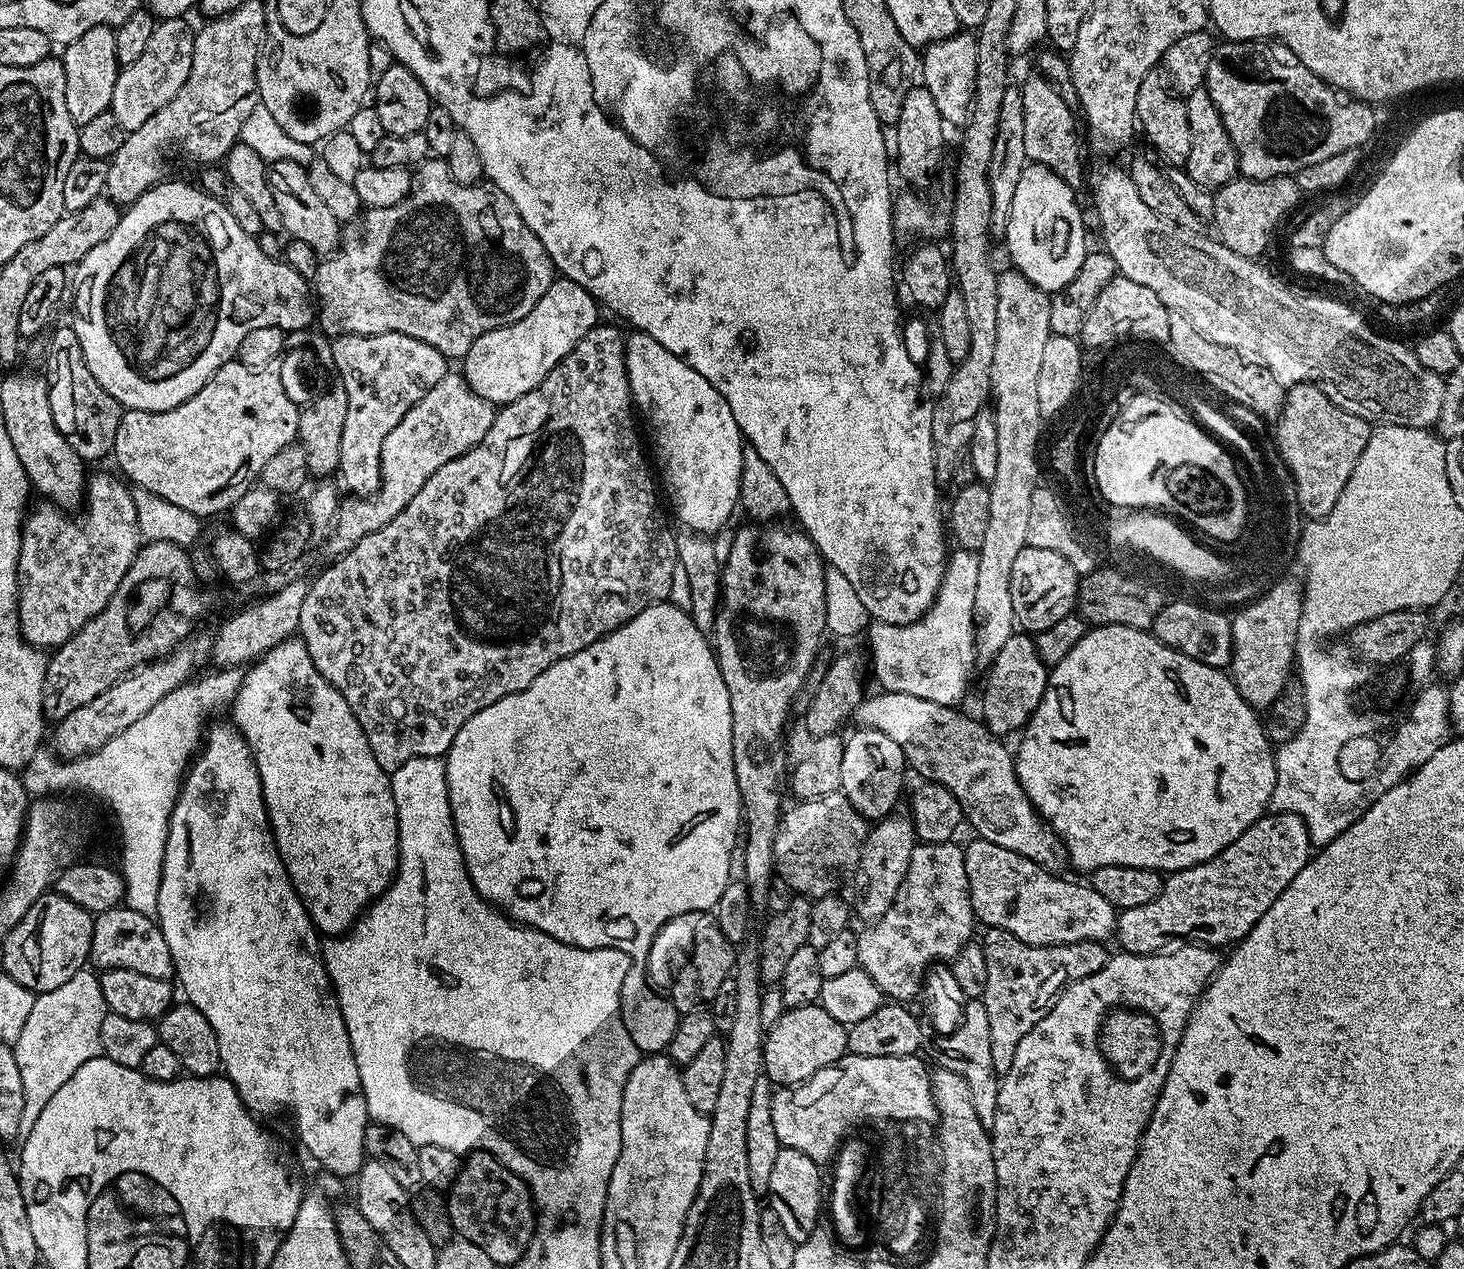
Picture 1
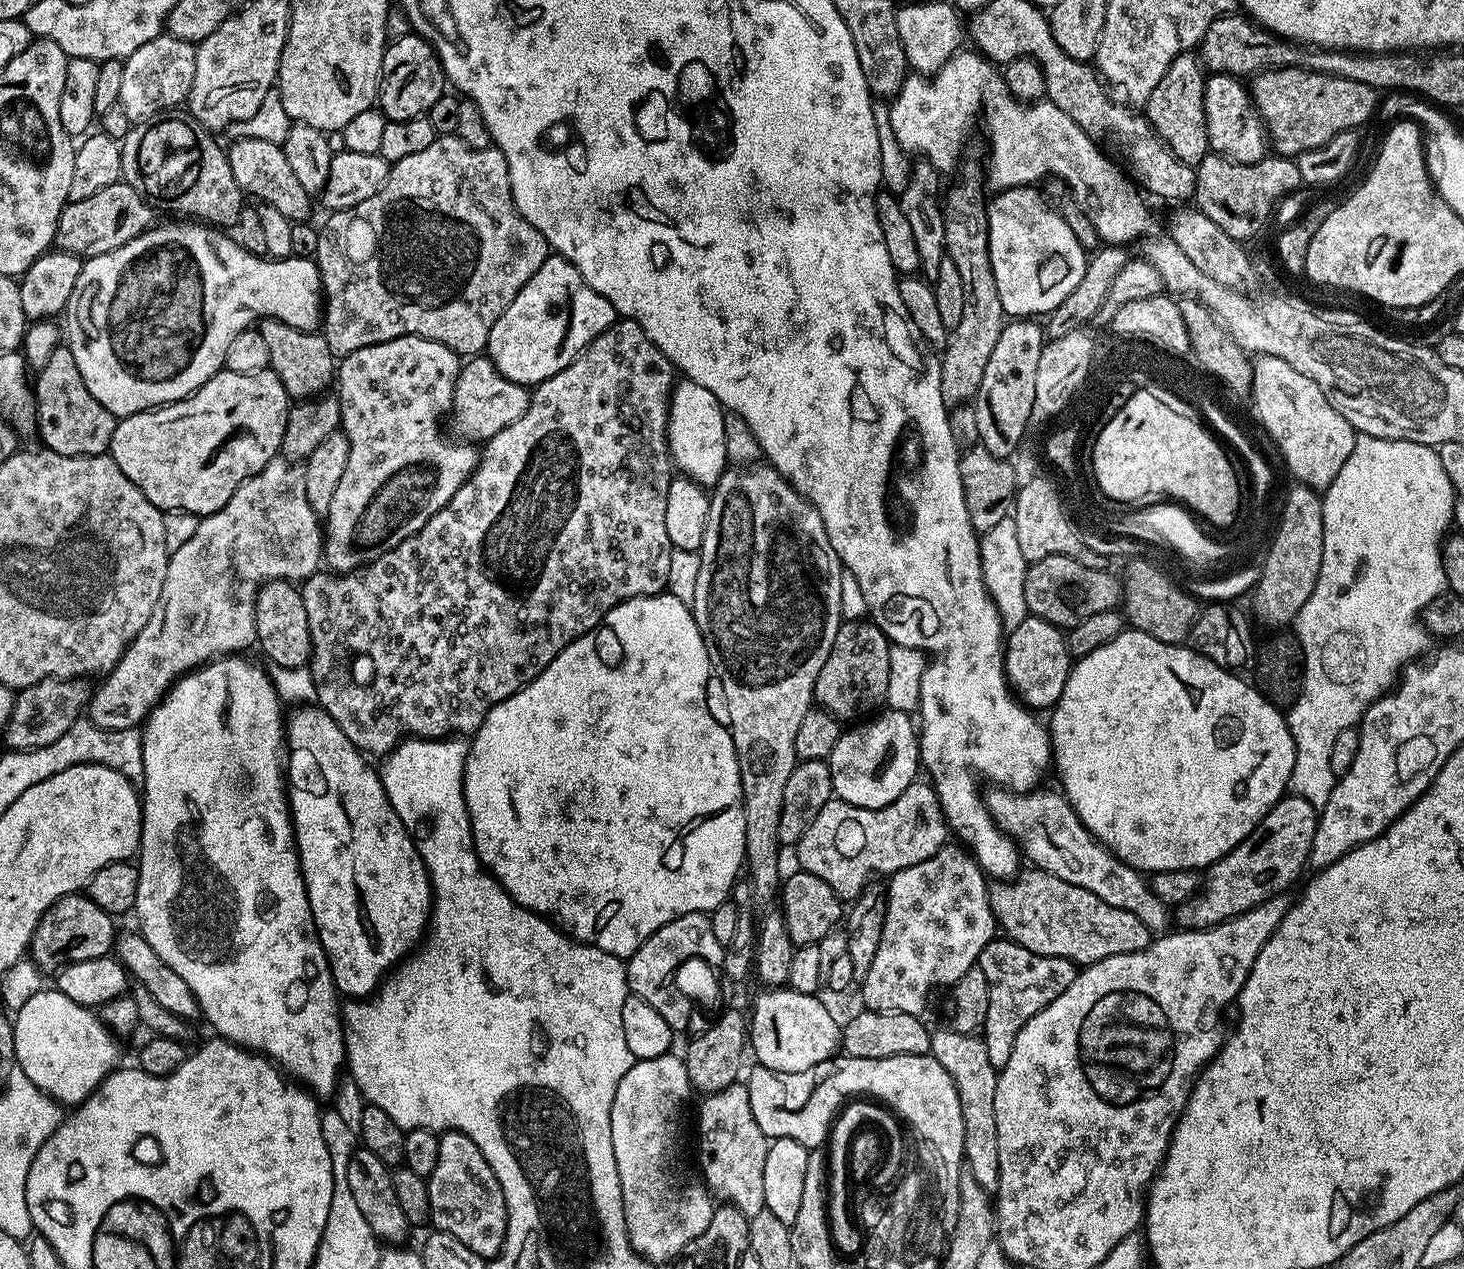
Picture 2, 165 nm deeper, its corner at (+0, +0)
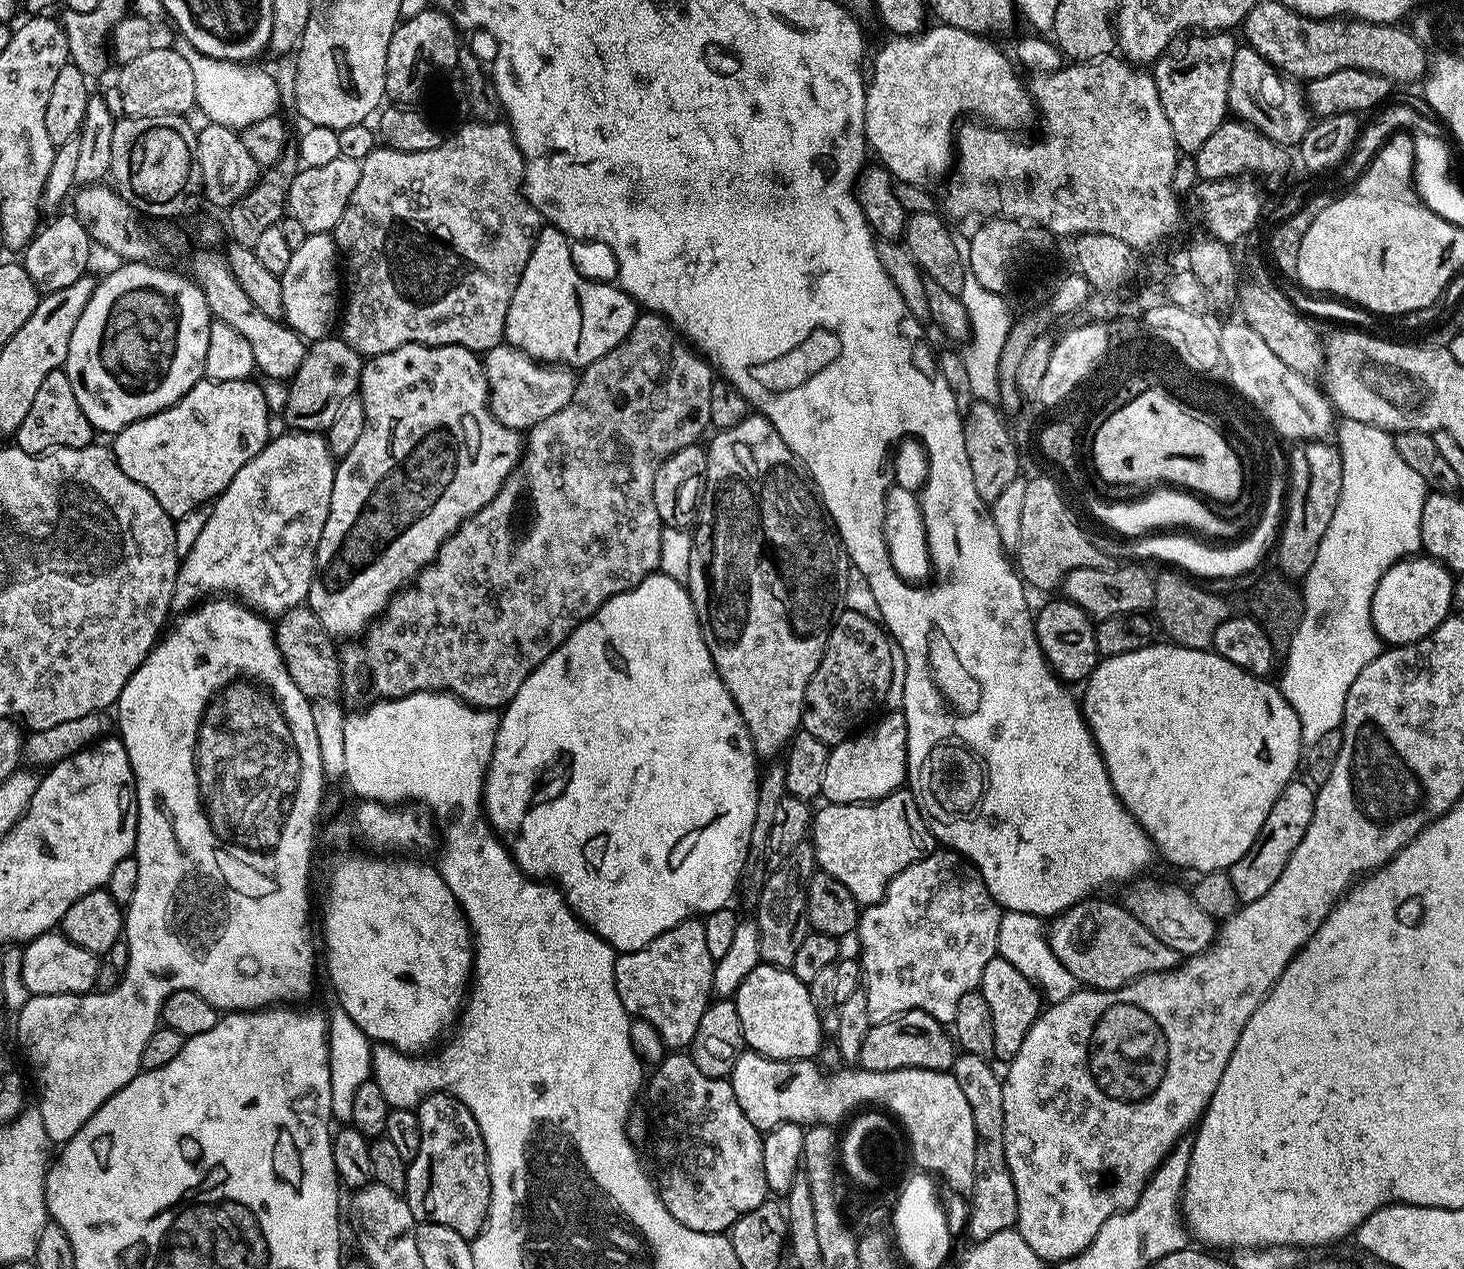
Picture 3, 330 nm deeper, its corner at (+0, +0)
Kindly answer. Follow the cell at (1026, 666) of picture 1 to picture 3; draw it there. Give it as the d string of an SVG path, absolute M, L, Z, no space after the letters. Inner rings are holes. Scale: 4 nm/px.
M1063 598L1044 604L1034 616L1036 637L1042 654L1048 660L1048 667L1069 685L1079 685L1087 681L1088 675L1096 668L1098 653L1096 651L1096 624L1093 617L1085 614L1074 602Z

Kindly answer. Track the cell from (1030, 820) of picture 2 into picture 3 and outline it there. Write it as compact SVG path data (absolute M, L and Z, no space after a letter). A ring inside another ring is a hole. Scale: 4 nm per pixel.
M1148 878L1137 879L1127 889L1129 892L1122 897L1124 907L1134 914L1134 918L1138 918L1138 922L1142 922L1142 926L1146 926L1146 930L1150 930L1150 934L1154 934L1154 938L1162 938L1162 942L1179 952L1181 957L1187 958L1205 952L1215 941L1218 922L1210 918L1210 914L1203 912L1202 906L1198 906L1187 887L1155 884L1152 880L1144 879Z

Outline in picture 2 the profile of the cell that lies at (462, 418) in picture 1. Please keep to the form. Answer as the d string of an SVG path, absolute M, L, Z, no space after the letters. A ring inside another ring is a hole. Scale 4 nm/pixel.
M481 354L465 359L460 366L458 382L452 399L450 420L456 423L463 439L468 442L486 442L498 434L498 430L506 430L510 422L518 422L522 414L526 414L530 392L525 385L510 382L489 360Z

